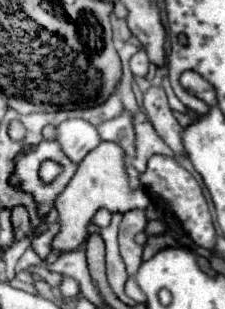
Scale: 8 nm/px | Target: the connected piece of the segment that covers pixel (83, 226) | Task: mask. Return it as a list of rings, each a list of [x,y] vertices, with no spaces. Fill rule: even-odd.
[[[101,142],[81,160],[75,176],[55,200],[55,208],[59,212],[59,232],[51,242],[51,254],[47,256],[47,262],[49,264],[55,262],[63,252],[73,252],[81,246],[81,242],[85,242],[87,226],[91,224],[97,210],[107,208],[109,212],[127,212],[131,208],[145,210],[147,206],[149,206],[147,192],[143,188],[137,190],[129,188],[123,150],[115,142]]]

